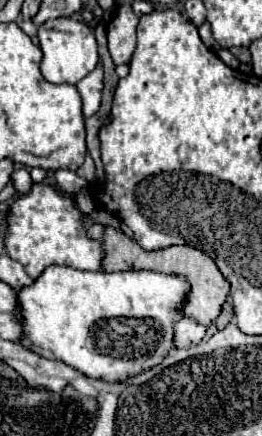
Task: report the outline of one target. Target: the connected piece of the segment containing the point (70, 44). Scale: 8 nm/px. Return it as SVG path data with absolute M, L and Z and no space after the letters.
M73 18L47 20L45 24L39 26L37 36L41 42L41 50L43 50L41 72L43 72L43 78L51 84L77 84L89 72L93 72L95 64L99 62L93 30L79 20L73 20Z

